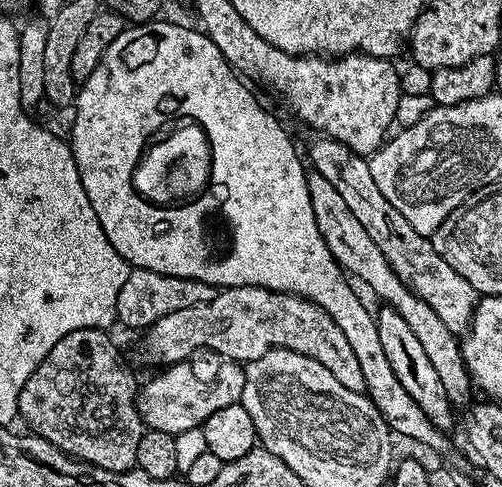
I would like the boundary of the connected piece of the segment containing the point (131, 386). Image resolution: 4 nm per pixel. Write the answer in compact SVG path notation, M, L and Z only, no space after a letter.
M100 327L76 329L67 335L60 335L51 343L48 357L34 367L32 377L24 381L18 398L18 414L21 422L26 422L33 434L44 437L52 445L59 447L71 460L93 463L100 469L128 471L136 464L136 449L144 424L138 412L140 383L122 364L114 343L107 332Z

